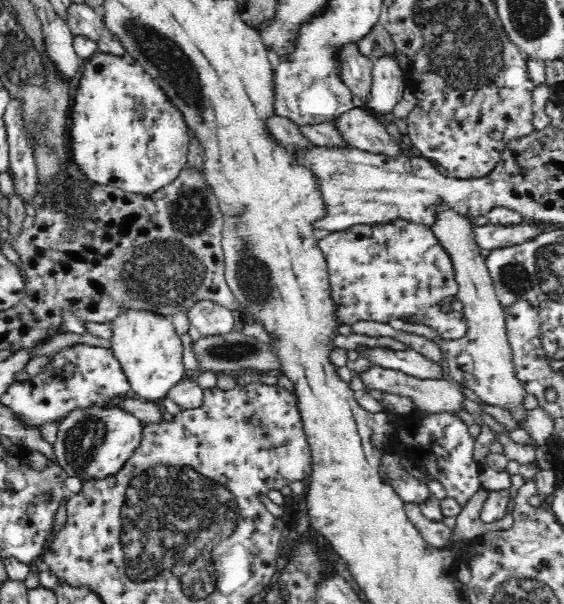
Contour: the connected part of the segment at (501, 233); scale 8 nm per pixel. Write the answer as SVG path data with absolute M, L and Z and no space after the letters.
M473 226L473 241L478 250L494 250L495 247L506 244L526 242L527 239L536 238L542 230L535 226Z

